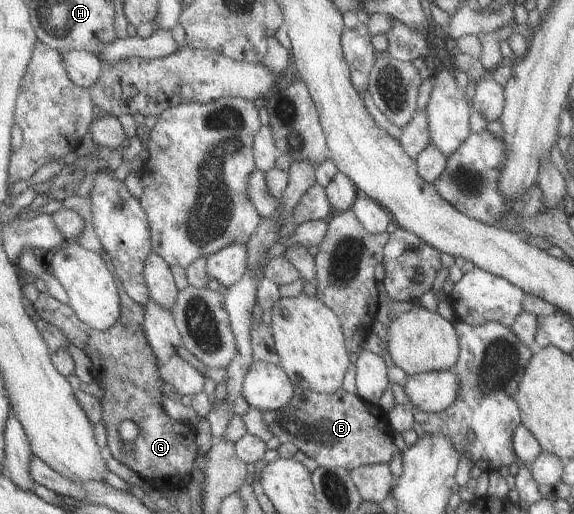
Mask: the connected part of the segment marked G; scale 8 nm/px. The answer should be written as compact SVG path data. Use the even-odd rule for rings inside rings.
M101 250L101 260L113 277L113 282L119 291L120 314L113 325L104 330L92 330L77 319L73 310L66 304L55 300L46 291L40 291L32 305L34 312L43 321L49 322L66 337L68 343L81 349L81 353L89 353L93 357L93 377L99 375L104 393L100 397L102 409L102 425L106 429L106 455L117 459L136 473L147 483L162 479L169 487L179 488L181 481L189 479L193 462L197 457L197 446L194 440L194 426L173 420L165 414L161 405L164 396L164 384L158 376L156 357L147 345L143 330L142 319L144 308L137 302L131 301L123 291L109 255ZM129 419L138 426L135 439L127 444L127 452L121 452L121 444L117 428L121 421Z

